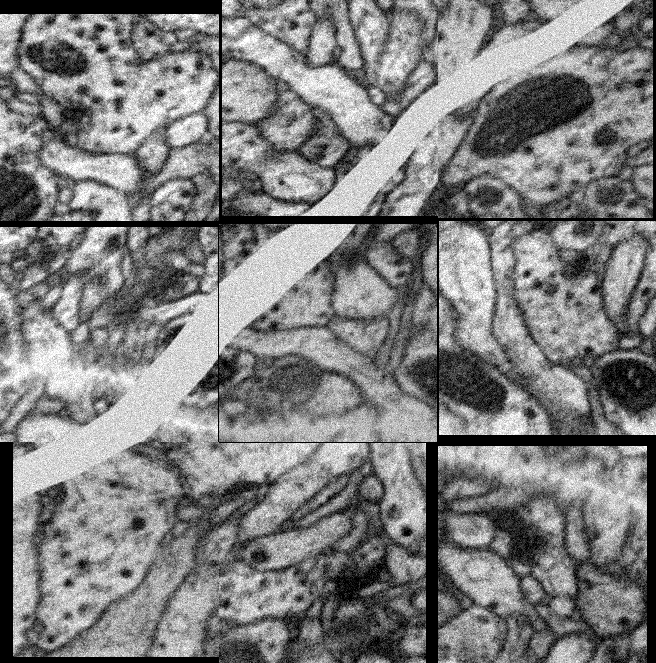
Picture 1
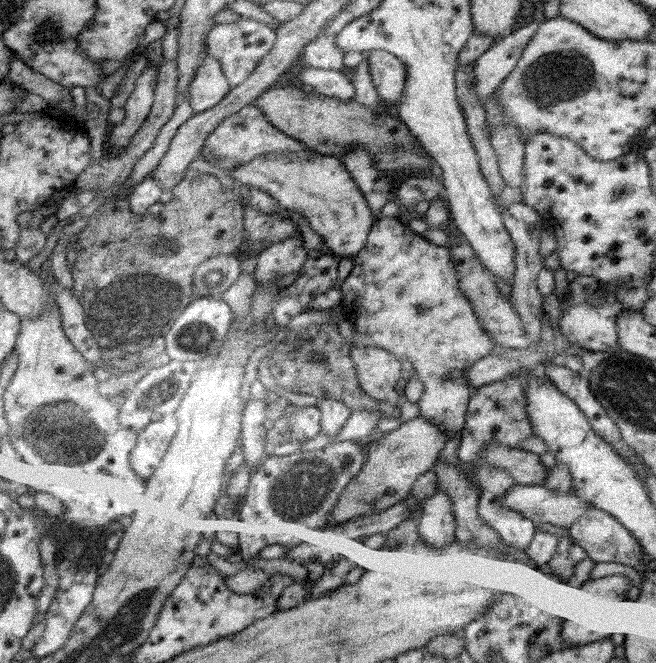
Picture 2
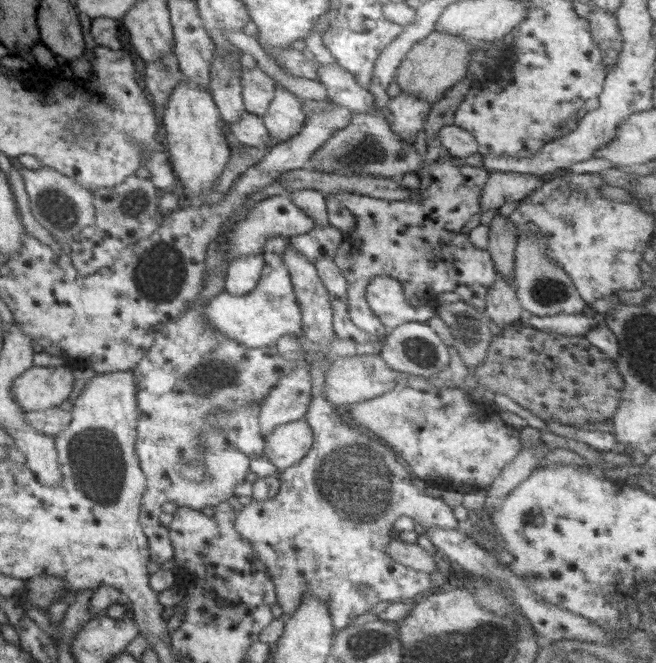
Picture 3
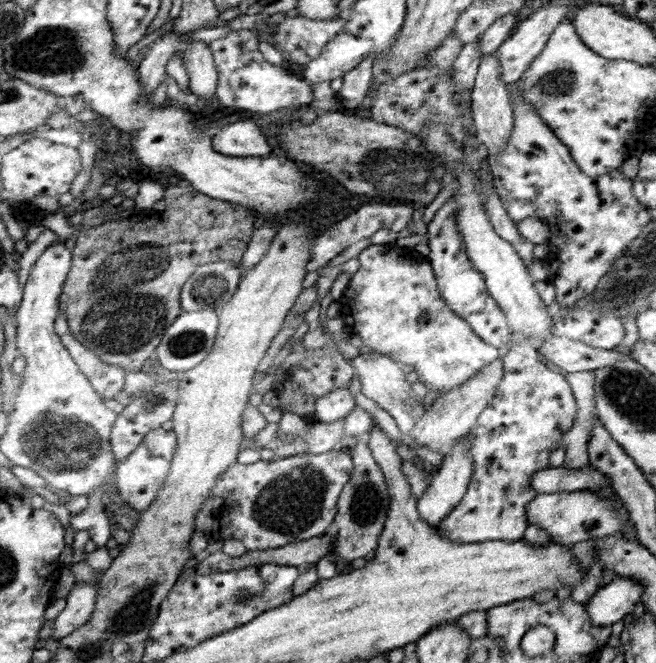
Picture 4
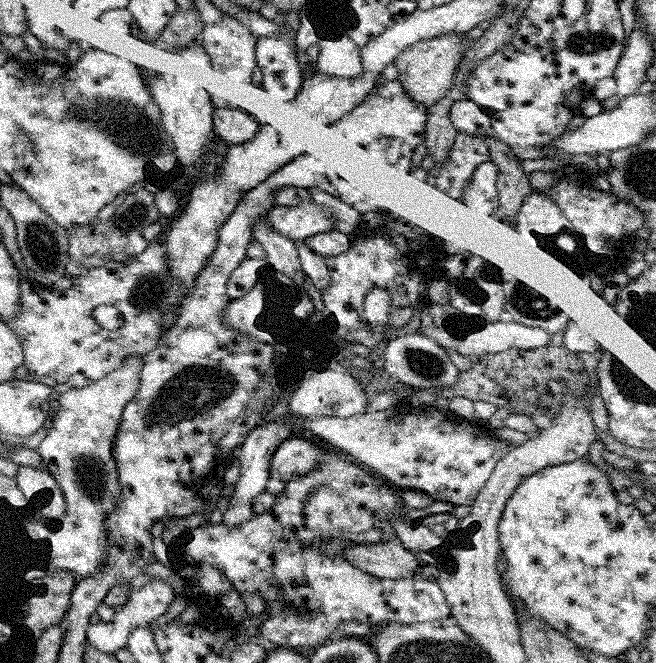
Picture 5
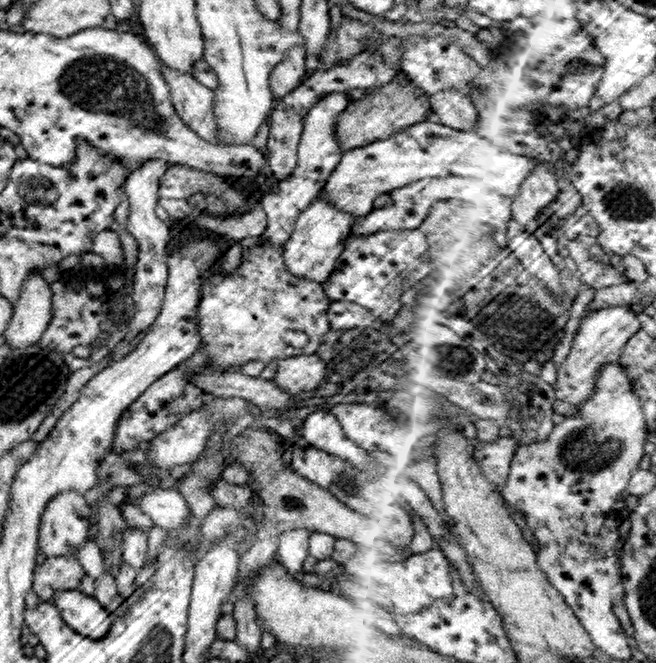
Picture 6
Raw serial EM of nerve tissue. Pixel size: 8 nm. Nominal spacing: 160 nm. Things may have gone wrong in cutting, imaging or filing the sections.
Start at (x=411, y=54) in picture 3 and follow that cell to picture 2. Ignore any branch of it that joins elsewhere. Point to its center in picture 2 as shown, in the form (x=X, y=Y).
(x=330, y=127)

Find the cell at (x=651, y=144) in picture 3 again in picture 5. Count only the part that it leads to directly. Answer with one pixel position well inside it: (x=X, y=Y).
(x=628, y=124)

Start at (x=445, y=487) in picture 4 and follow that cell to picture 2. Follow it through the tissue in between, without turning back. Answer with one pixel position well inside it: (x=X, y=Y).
(x=437, y=528)

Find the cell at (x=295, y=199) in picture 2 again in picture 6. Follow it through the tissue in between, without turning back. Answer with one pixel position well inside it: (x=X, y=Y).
(x=317, y=238)

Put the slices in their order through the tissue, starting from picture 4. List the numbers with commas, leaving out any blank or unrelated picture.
4, 2, 6, 1, 5, 3

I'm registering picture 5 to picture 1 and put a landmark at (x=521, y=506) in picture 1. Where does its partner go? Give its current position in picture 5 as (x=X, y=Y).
(x=131, y=508)

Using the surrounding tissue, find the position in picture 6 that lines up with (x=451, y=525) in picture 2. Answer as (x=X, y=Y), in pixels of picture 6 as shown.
(x=209, y=527)

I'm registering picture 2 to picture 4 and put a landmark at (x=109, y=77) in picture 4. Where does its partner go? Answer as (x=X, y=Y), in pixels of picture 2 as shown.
(x=115, y=59)

